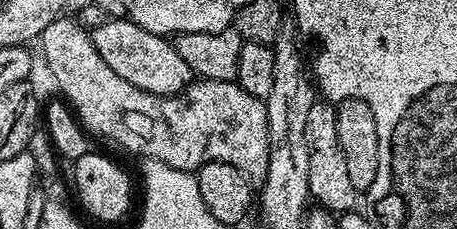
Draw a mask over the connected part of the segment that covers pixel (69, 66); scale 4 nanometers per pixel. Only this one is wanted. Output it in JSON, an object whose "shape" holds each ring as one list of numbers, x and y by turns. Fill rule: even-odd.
{"shape":[[60,17,54,20,41,33,39,45,42,56,57,80,59,93,88,132,107,137,129,152,141,155,143,159,167,163,176,170,195,173,209,162,223,162,235,167,254,188,259,189,266,182,267,166,270,163,266,105,236,82,200,78,190,82,181,93,171,96,143,91,133,83,121,79,108,67,99,57,90,32,82,28,74,18]]}

